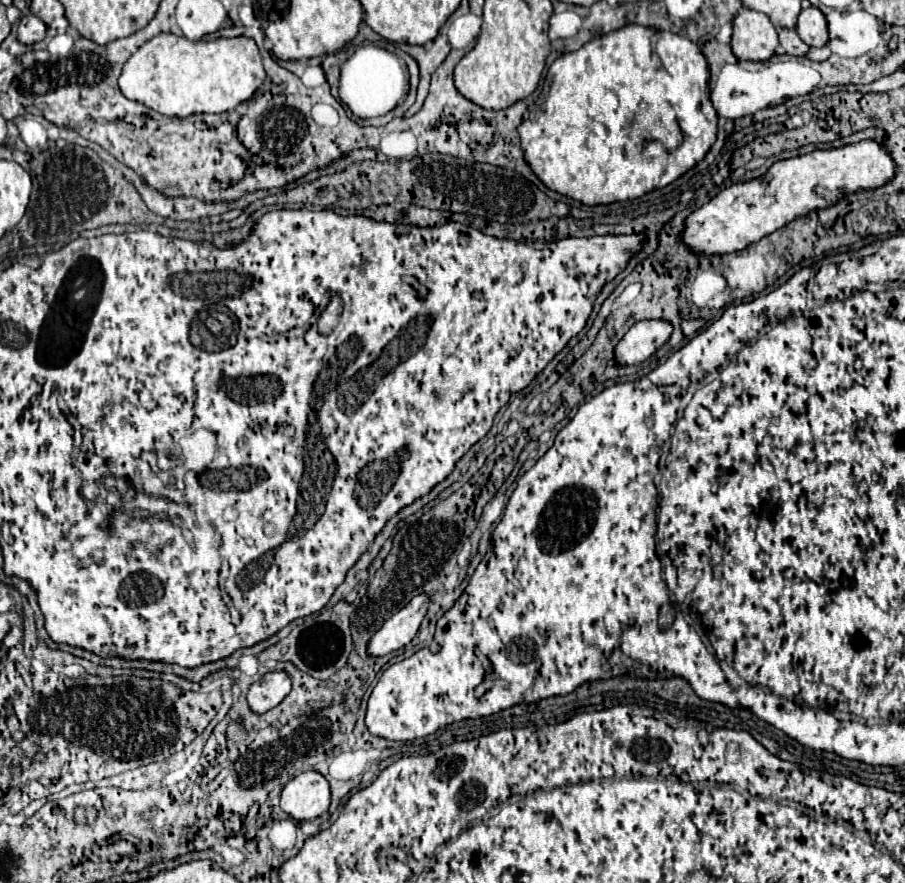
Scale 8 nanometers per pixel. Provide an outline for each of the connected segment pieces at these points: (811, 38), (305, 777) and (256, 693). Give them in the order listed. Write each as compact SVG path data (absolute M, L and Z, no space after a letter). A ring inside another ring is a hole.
M810 6L806 10L800 12L798 16L798 24L796 24L796 32L800 34L800 38L808 44L808 46L824 46L828 42L828 26L826 26L826 18L824 14Z
M304 772L290 780L280 798L280 808L294 820L314 820L330 808L328 780L318 772Z
M268 672L248 690L248 704L254 714L264 714L276 708L292 690L290 676L286 672Z

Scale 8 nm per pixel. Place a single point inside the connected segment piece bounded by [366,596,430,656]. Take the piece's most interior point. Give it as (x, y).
(398, 631)

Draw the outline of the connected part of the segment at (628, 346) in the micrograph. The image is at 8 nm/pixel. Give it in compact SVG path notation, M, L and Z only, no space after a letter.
M668 320L636 322L616 346L618 364L640 364L648 360L660 346L664 346L674 328Z

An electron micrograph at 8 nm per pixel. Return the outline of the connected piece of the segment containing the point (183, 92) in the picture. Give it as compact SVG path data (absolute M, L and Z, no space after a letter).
M158 34L138 48L136 54L128 58L118 78L120 90L128 100L140 102L146 108L164 114L164 116L190 116L200 112L226 112L236 108L240 102L252 98L252 94L264 82L264 66L258 52L258 46L252 38L216 38L208 42L190 42L184 36Z

